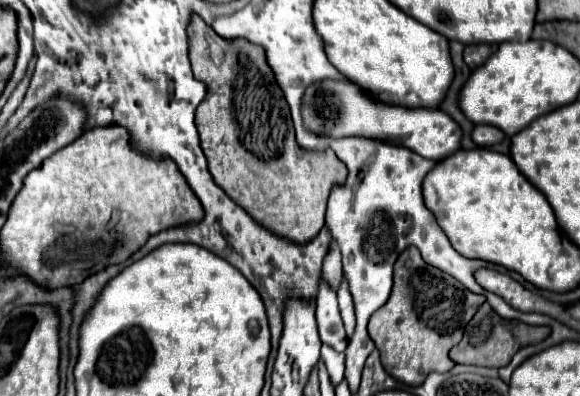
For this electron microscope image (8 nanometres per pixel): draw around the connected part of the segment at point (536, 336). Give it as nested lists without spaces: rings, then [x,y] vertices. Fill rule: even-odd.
[[[484,302],[482,308],[468,322],[462,342],[450,350],[450,358],[456,364],[476,364],[476,366],[500,368],[500,366],[506,366],[522,346],[528,346],[528,344],[542,340],[544,332],[548,332],[548,330],[538,328],[538,326],[528,326],[528,324],[522,324],[518,320],[512,320],[512,322],[500,320],[500,316],[490,308],[490,304]]]

